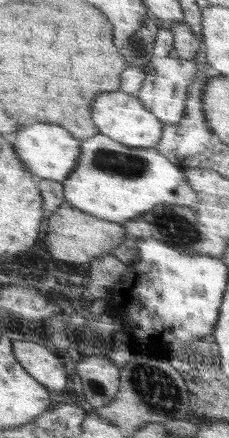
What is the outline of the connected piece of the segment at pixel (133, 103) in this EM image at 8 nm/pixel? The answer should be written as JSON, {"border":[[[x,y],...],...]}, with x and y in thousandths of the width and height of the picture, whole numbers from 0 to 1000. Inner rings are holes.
{"border":[[[533,201],[502,210],[476,210],[476,215],[441,215],[441,224],[424,224],[406,251],[415,256],[406,256],[402,269],[424,274],[419,283],[432,288],[437,301],[563,333],[686,336],[712,320],[725,295],[738,292],[603,217],[563,215]]]}

